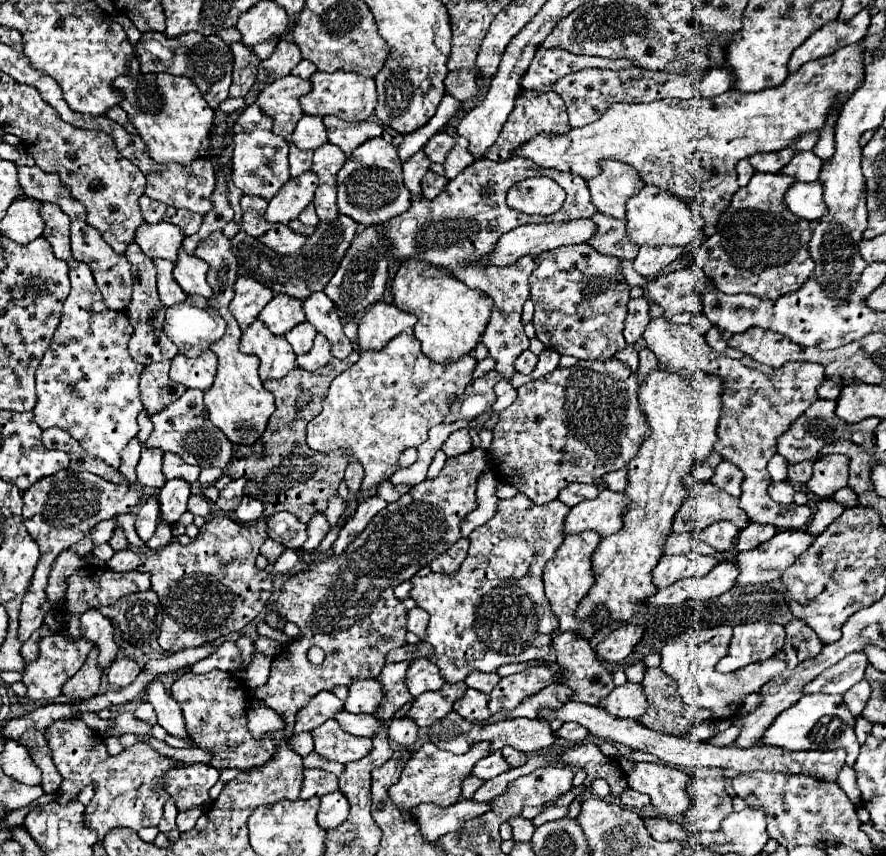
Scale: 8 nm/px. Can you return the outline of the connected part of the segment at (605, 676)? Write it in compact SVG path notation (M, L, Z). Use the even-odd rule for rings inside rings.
M556 630L552 646L554 646L554 652L556 652L556 662L564 670L564 678L560 680L560 684L570 686L570 690L574 692L572 700L584 702L584 704L590 704L590 706L600 706L600 700L606 698L616 686L612 682L612 674L596 660L594 650L590 648L588 640L576 636L574 632Z

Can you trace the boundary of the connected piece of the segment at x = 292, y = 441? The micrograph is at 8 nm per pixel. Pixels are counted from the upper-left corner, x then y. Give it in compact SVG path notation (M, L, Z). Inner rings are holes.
M354 350L346 360L332 358L330 364L322 366L316 372L306 372L296 366L288 376L264 382L264 388L270 390L276 398L276 412L270 416L268 428L262 438L258 438L258 442L254 442L252 446L238 446L232 456L232 462L226 468L226 474L232 480L246 478L244 494L264 504L264 518L286 510L306 524L312 514L324 512L328 508L328 500L338 494L338 484L344 478L348 460L342 456L342 452L322 454L310 450L310 446L306 444L306 424L322 410L322 400L330 382L356 362L358 352ZM304 390L312 394L312 400L306 406L298 408L296 400Z

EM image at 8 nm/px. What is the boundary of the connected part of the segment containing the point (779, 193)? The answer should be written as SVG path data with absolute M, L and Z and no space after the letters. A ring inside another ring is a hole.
M756 172L748 186L742 186L730 206L722 212L716 234L710 236L694 256L694 264L724 294L756 294L778 298L794 292L812 274L814 260L808 252L810 222L798 218L784 206L784 194L794 178Z

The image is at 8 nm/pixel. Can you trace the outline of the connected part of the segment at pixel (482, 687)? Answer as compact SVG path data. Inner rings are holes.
M472 672L468 678L466 678L466 684L468 688L474 688L478 692L484 692L484 694L490 694L492 688L500 682L500 676L496 672L492 674L484 674L484 672Z

